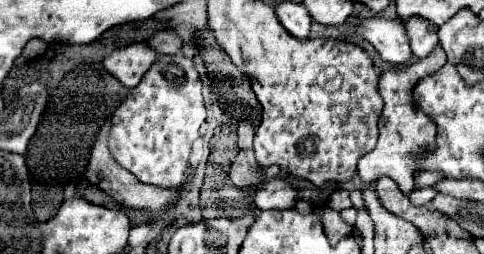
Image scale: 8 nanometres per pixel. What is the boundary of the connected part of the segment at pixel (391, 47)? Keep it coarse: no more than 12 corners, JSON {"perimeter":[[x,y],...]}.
{"perimeter":[[380,16],[352,26],[382,60],[404,64],[412,54],[402,20]]}

